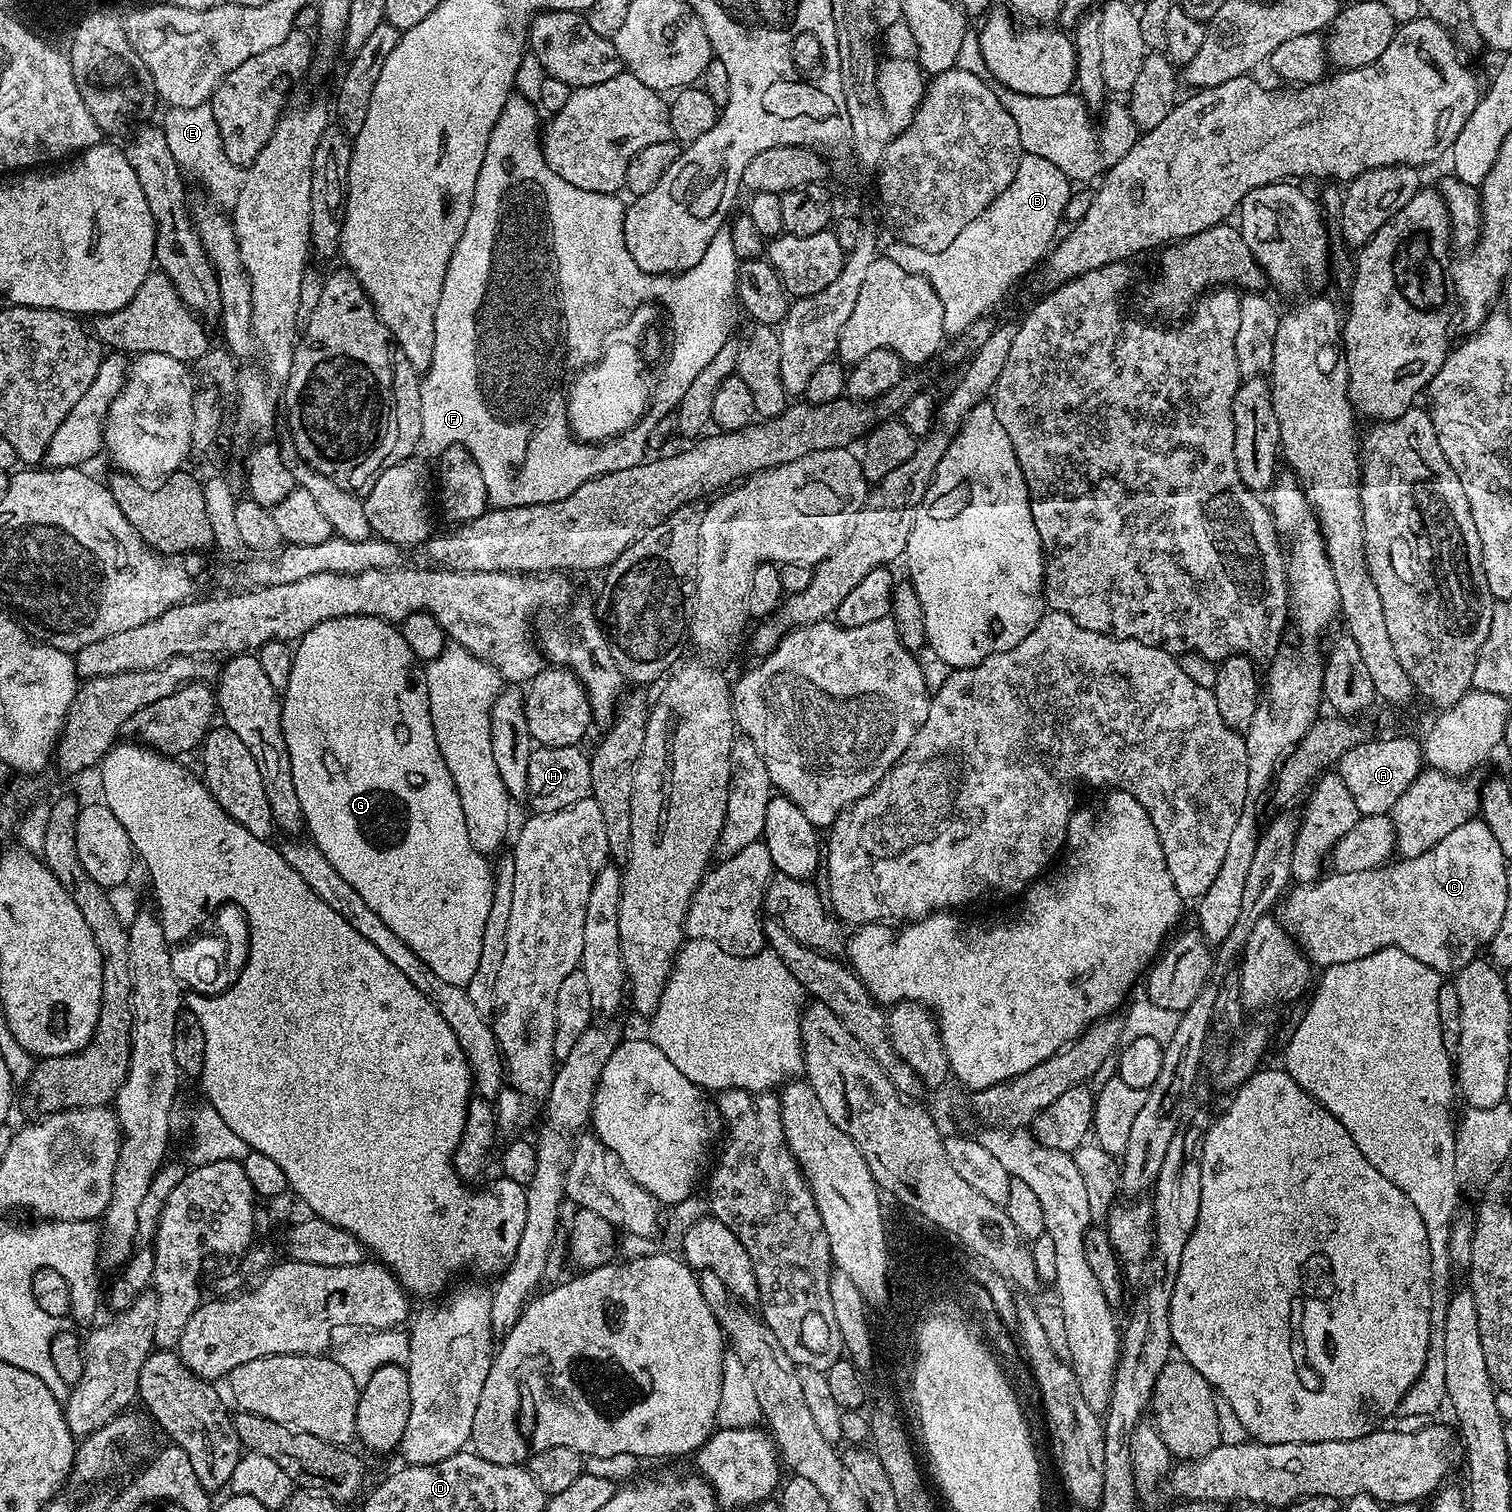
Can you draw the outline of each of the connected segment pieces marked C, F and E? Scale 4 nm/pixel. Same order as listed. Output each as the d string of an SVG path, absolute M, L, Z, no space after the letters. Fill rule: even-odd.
M1483 818L1466 821L1458 830L1446 834L1438 846L1426 850L1426 854L1418 854L1418 858L1396 861L1397 864L1388 862L1383 867L1358 873L1332 870L1315 884L1301 884L1287 893L1282 904L1283 923L1313 965L1325 969L1366 958L1366 954L1374 954L1380 948L1393 947L1410 954L1410 958L1418 958L1418 962L1426 962L1435 972L1455 974L1481 955L1480 948L1491 945L1498 926L1502 926L1502 914L1506 914L1506 898L1510 895L1506 874L1510 871L1510 861L1502 854Z
M519 94L509 96L506 106L502 106L502 114L498 114L498 122L494 122L494 130L490 130L490 142L486 142L486 158L482 158L482 170L478 170L478 186L474 186L474 202L470 210L470 218L466 218L466 230L462 230L462 238L458 238L458 246L454 246L454 254L450 254L450 266L446 266L446 278L442 282L442 294L438 298L438 310L434 314L434 354L430 366L422 376L420 385L420 401L422 402L422 434L420 439L423 447L429 448L433 454L439 454L450 446L459 444L478 462L478 470L482 470L482 478L486 482L488 491L488 503L492 508L513 508L514 506L530 506L531 504L545 504L566 498L578 490L593 476L614 470L626 470L630 466L641 463L646 456L646 445L650 438L650 430L658 426L662 418L673 415L682 402L682 396L690 387L690 382L701 374L702 370L715 357L725 342L730 339L728 332L728 299L731 301L736 294L736 270L738 261L734 254L734 242L730 238L727 227L718 230L714 234L712 244L706 248L706 254L702 256L702 262L690 270L667 276L654 276L651 272L642 271L630 258L630 250L626 250L624 241L624 210L625 201L620 201L619 195L607 192L598 194L590 190L578 190L570 186L550 166L544 157L542 147L542 120L538 115L538 108L531 99L528 100ZM616 272L628 272L628 280L632 284L640 284L644 288L644 296L660 296L660 292L668 292L668 304L671 305L673 320L676 326L676 344L673 364L670 365L665 385L661 385L659 396L656 399L656 407L648 420L641 424L633 435L627 435L624 440L611 443L610 448L599 448L593 451L586 447L579 447L570 441L565 432L564 406L561 388L566 375L574 368L579 368L587 360L596 356L597 345L600 344L601 336L611 325L616 325L628 313L628 308L616 308L616 300L620 304L628 304L628 288L612 288L612 280L616 280Z
M199 104L196 107L169 107L160 126L164 129L170 152L179 162L181 169L191 174L202 184L209 200L215 207L230 210L237 204L239 191L244 181L245 169L227 158L222 150L221 135L214 120L211 105Z

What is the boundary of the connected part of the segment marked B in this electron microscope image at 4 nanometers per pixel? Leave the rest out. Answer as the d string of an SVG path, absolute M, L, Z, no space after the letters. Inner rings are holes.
M1021 155L1018 174L1014 174L1014 182L1010 182L1010 186L1006 186L1006 190L1002 190L1002 194L994 198L991 206L978 219L970 222L970 226L966 226L966 230L962 230L962 234L958 234L958 238L954 238L954 242L950 242L946 250L930 254L909 244L893 242L886 252L887 259L898 262L902 270L916 272L931 282L938 298L944 303L945 333L949 337L963 337L975 320L989 315L988 311L1007 294L1011 284L1018 283L1028 271L1031 273L1048 255L1058 236L1056 230L1065 219L1067 200L1071 198L1073 191L1073 181L1053 163L1044 158Z

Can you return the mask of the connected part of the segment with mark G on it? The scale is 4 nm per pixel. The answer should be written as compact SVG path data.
M347 616L327 620L311 628L295 645L292 653L290 682L288 689L282 694L280 709L282 710L282 734L286 738L286 750L290 750L290 770L294 774L294 790L298 794L298 802L302 805L304 826L311 843L316 844L318 850L322 850L322 854L326 854L326 862L330 862L330 866L334 866L334 870L338 870L338 874L342 874L342 878L346 878L346 882L354 886L354 890L358 890L362 902L366 902L366 906L370 906L370 910L374 910L374 914L378 914L378 918L382 918L382 922L386 922L386 926L390 926L390 930L394 930L394 934L398 934L398 938L402 938L402 942L406 942L406 946L410 946L410 950L414 950L414 954L418 954L418 958L422 958L422 962L426 962L426 966L430 966L430 970L434 970L434 974L442 978L442 982L450 982L459 988L468 985L481 957L482 934L485 933L486 916L490 911L491 898L494 894L493 865L485 853L474 850L474 846L470 846L470 830L466 830L466 814L462 814L462 798L458 798L458 786L454 786L454 778L450 778L450 770L446 770L446 758L442 758L442 750L438 750L438 738L434 734L434 726L430 718L430 698L424 681L424 668L421 661L416 659L414 650L406 646L406 638L402 638L399 627L377 616Z

